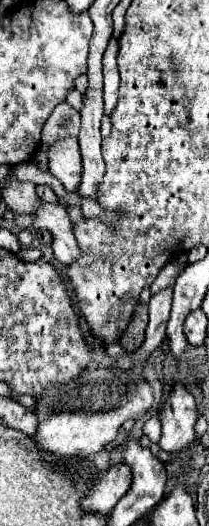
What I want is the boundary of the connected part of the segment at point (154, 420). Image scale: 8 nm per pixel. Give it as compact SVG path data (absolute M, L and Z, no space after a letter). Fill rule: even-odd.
M152 416L152 418L148 418L148 420L144 422L144 428L142 428L142 432L144 432L153 443L159 441L159 421L158 416Z

